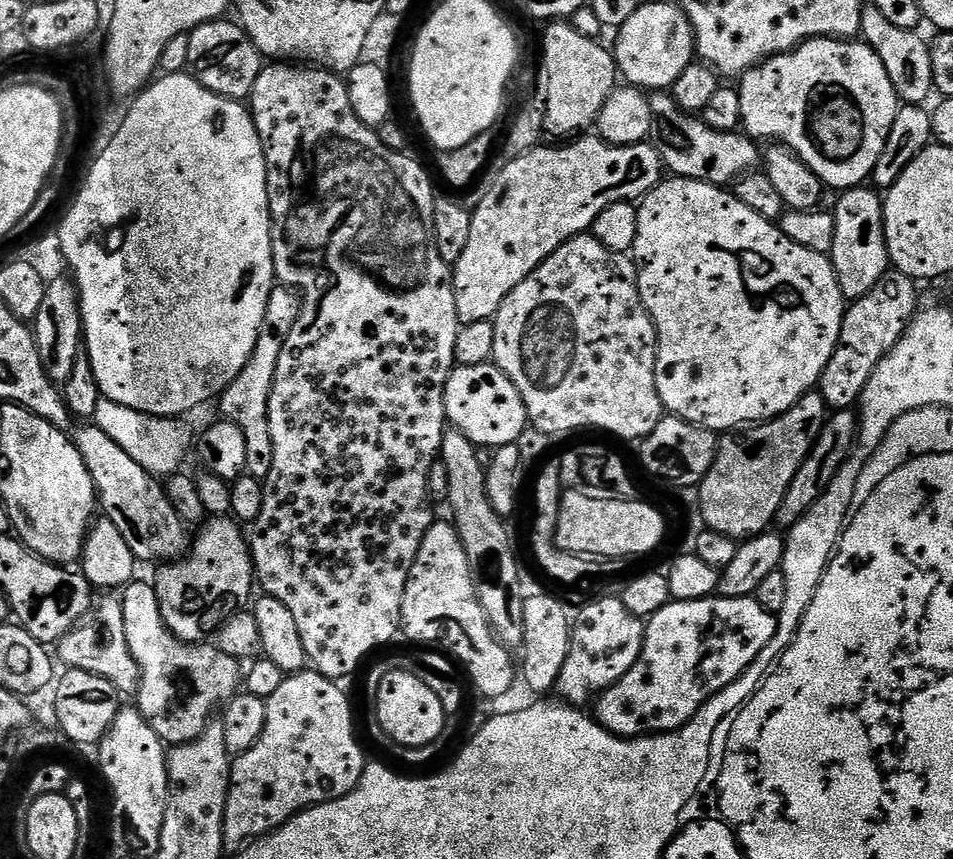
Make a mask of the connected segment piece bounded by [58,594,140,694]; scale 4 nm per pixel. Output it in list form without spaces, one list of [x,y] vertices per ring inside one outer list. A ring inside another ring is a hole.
[[[104,594],[95,601],[92,611],[76,623],[58,642],[60,660],[65,669],[77,668],[90,674],[106,678],[121,694],[135,694],[140,691],[140,667],[126,646],[126,630],[122,622],[121,597],[116,594]]]

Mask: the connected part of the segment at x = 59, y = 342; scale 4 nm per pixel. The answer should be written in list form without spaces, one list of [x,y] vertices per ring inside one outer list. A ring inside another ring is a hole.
[[[71,275],[56,276],[47,281],[42,294],[38,314],[31,325],[32,335],[36,337],[38,358],[42,358],[42,366],[46,374],[58,386],[64,385],[70,378],[70,370],[74,370],[74,362],[82,355],[84,323],[80,313],[80,295],[76,282]]]

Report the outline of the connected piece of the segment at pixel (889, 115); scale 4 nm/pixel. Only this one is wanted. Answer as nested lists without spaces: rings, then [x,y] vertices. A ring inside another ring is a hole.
[[[820,36],[817,40],[805,40],[804,43],[797,45],[791,51],[783,52],[780,56],[772,56],[762,64],[755,64],[743,76],[739,77],[738,91],[742,102],[740,119],[743,131],[760,142],[763,140],[779,142],[804,163],[821,180],[823,185],[829,189],[836,188],[835,190],[863,185],[871,177],[874,166],[878,162],[878,154],[882,154],[882,146],[886,142],[898,107],[898,97],[890,82],[890,74],[886,74],[886,66],[882,66],[882,60],[878,58],[878,54],[874,54],[870,45],[863,42],[853,42],[851,39],[833,40],[826,36]]]

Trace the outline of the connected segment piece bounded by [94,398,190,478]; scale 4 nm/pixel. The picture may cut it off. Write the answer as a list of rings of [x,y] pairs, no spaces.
[[[100,399],[98,410],[94,417],[94,423],[98,425],[142,470],[146,470],[157,478],[167,478],[174,473],[181,471],[184,455],[189,455],[190,440],[188,444],[188,432],[183,428],[181,421],[176,418],[165,418],[163,416],[151,416],[138,410],[130,410],[118,402],[110,402]]]

